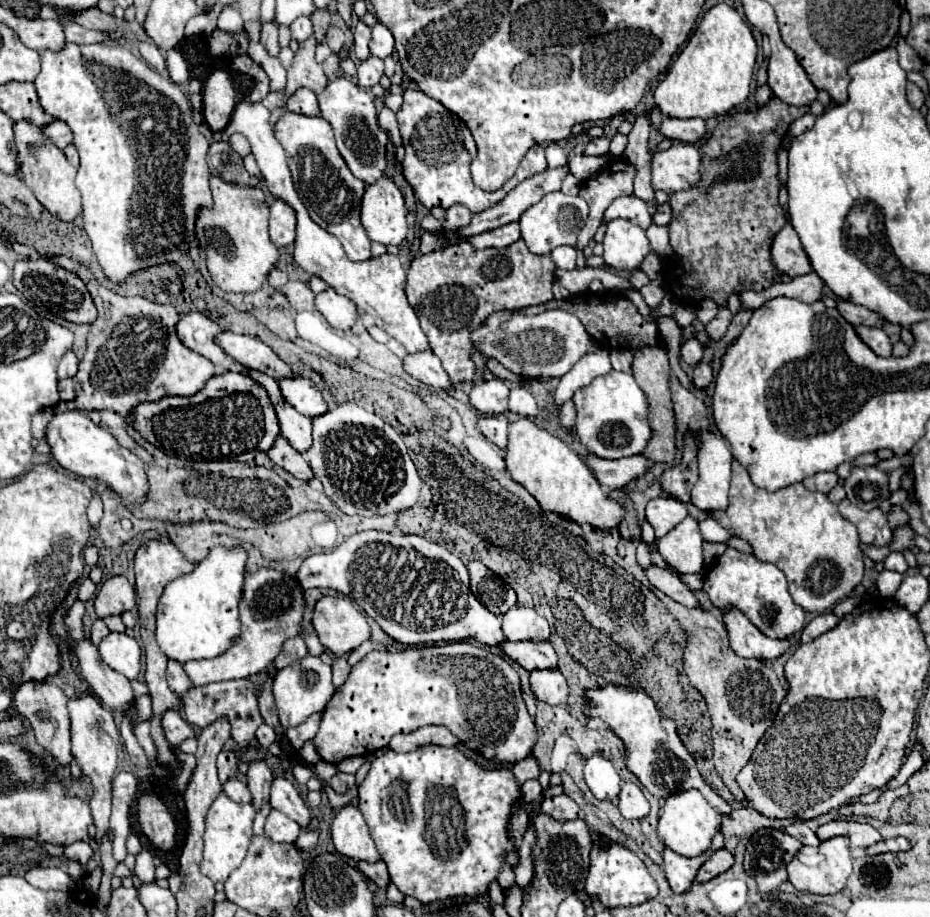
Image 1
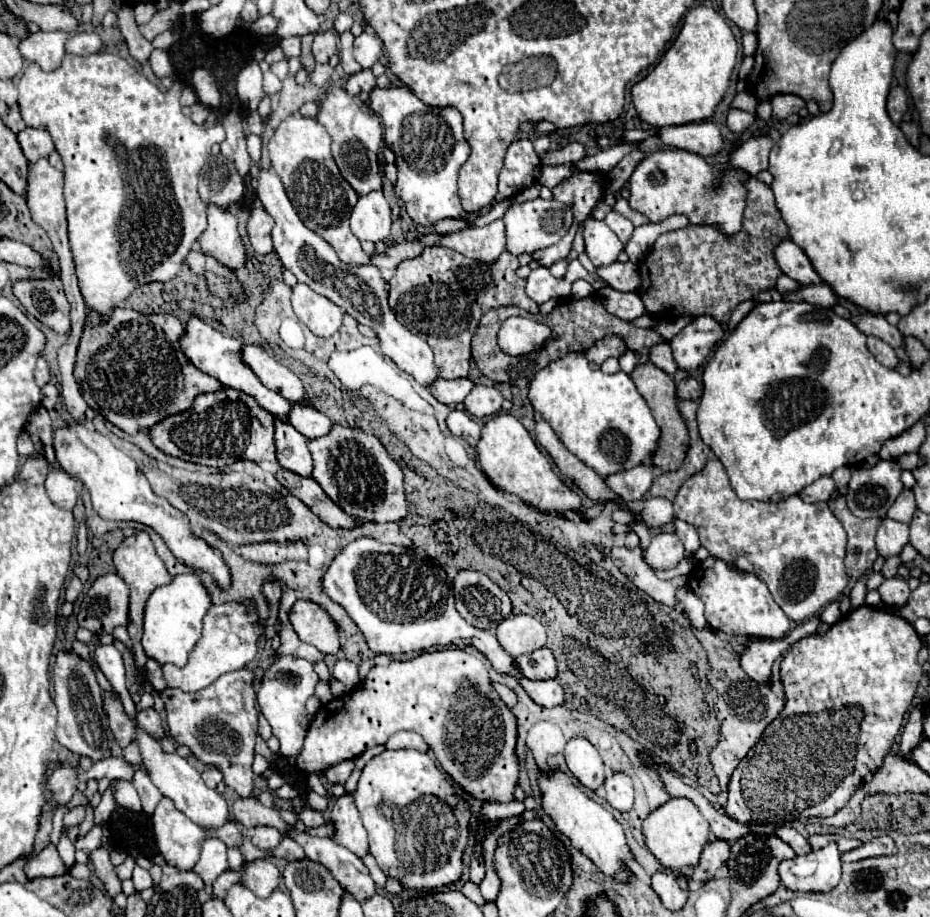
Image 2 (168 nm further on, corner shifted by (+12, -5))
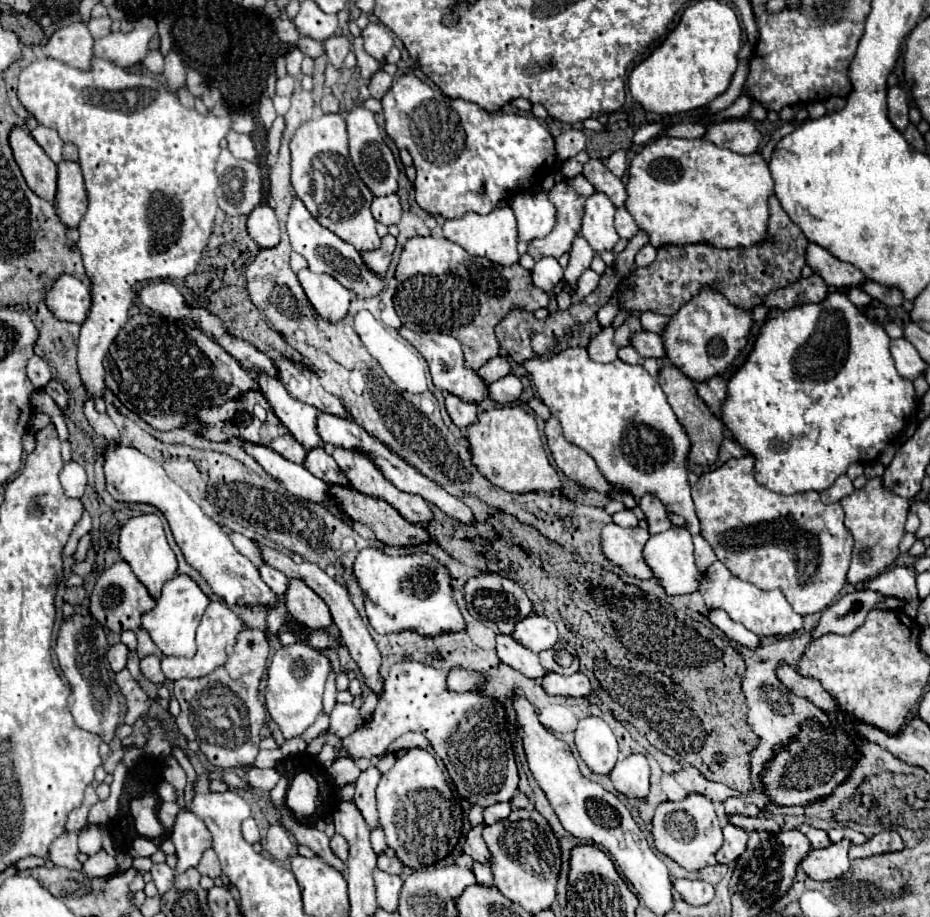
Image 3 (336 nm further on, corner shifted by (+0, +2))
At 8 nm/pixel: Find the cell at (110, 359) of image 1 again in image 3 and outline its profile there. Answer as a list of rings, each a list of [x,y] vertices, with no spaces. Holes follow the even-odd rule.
[[[153,312],[135,314],[123,326],[103,364],[107,370],[107,388],[113,390],[113,394],[129,410],[139,414],[155,430],[181,428],[193,422],[197,418],[197,412],[203,408],[221,406],[227,400],[239,398],[249,390],[259,390],[259,382],[255,380],[255,376],[251,376],[251,372],[243,372],[243,368],[239,368],[239,362],[231,358],[227,352],[223,352],[223,348],[219,348],[219,344],[215,344],[207,334],[199,332],[193,326],[155,316]]]

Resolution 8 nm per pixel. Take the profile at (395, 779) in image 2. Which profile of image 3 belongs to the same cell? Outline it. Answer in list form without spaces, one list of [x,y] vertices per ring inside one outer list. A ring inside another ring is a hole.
[[[407,750],[397,758],[395,766],[383,774],[377,788],[377,810],[387,846],[391,846],[401,862],[413,870],[445,858],[459,842],[463,822],[461,806],[447,782],[445,768],[427,750]]]

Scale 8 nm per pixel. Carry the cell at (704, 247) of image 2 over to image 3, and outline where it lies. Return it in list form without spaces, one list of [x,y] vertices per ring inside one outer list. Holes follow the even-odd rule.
[[[777,196],[769,200],[771,220],[769,220],[769,238],[761,244],[749,248],[733,248],[733,250],[719,250],[709,244],[687,244],[687,246],[663,246],[657,250],[657,258],[645,266],[635,268],[627,280],[633,282],[633,288],[625,288],[623,284],[615,292],[619,298],[621,310],[629,310],[631,314],[623,322],[619,330],[615,330],[615,346],[623,348],[629,346],[629,338],[633,332],[641,332],[639,316],[645,310],[673,316],[687,300],[691,300],[703,284],[713,286],[717,292],[723,292],[731,304],[739,308],[751,310],[771,290],[785,288],[801,278],[801,270],[805,266],[805,250],[807,238],[803,236],[801,228],[791,222],[787,212],[781,208]]]

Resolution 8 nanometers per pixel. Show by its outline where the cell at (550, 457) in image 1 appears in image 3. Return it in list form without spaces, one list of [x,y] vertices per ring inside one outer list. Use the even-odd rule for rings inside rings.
[[[505,405],[493,410],[479,410],[477,422],[465,428],[469,454],[477,470],[495,486],[525,494],[525,492],[555,492],[561,490],[561,480],[557,470],[549,464],[535,416],[529,414],[522,405]]]

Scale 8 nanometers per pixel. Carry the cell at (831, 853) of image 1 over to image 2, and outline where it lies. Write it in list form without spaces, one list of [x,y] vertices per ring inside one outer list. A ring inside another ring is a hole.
[[[835,843],[823,849],[813,849],[807,855],[797,855],[779,863],[781,883],[791,891],[827,893],[841,879],[841,855]]]

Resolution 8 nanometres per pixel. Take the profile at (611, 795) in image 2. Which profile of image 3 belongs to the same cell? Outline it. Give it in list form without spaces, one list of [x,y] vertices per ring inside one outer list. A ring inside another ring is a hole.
[[[631,754],[627,758],[621,758],[609,774],[617,792],[637,798],[645,798],[649,794],[649,776],[651,768],[643,754]]]

